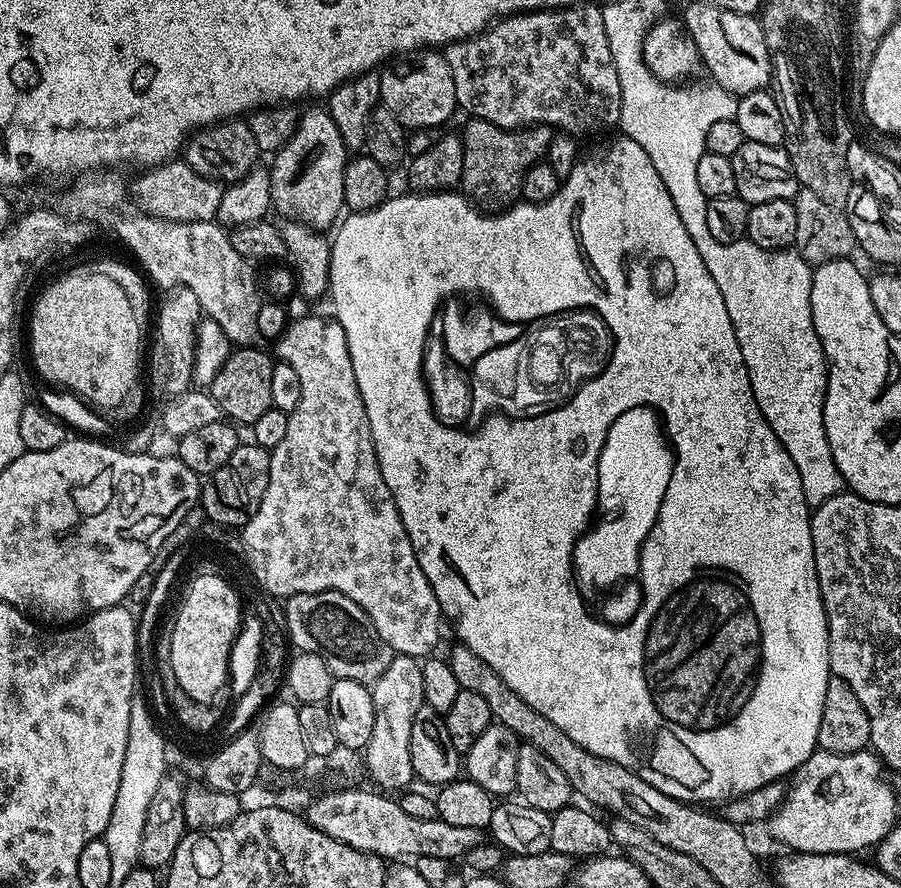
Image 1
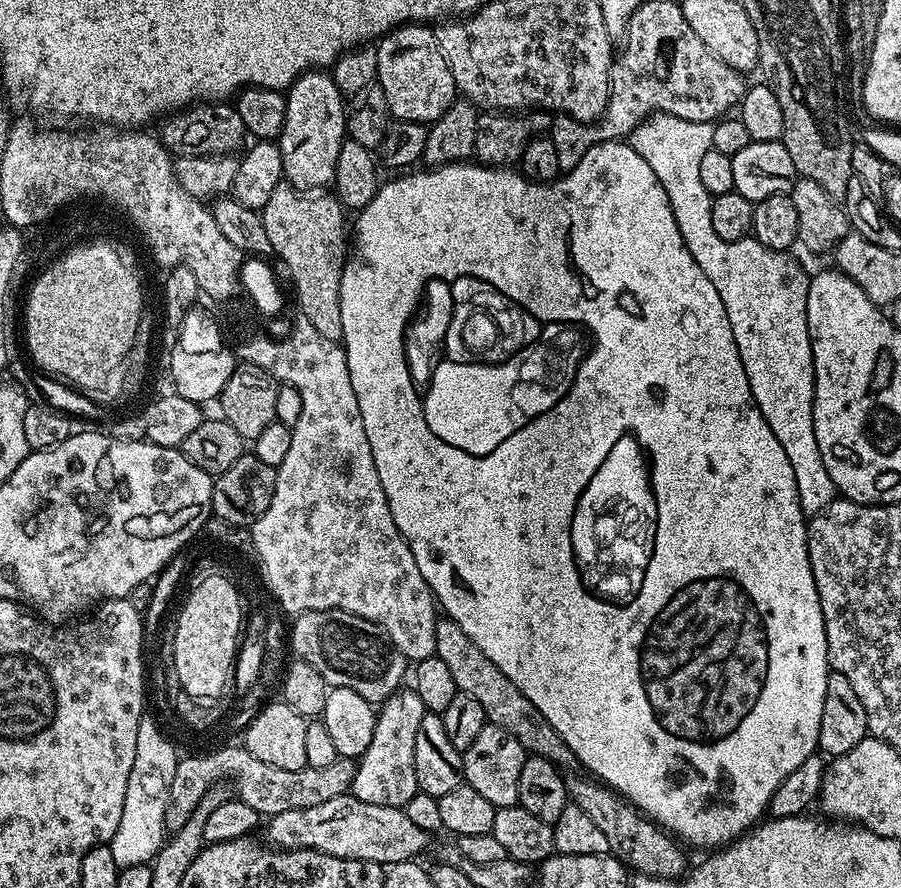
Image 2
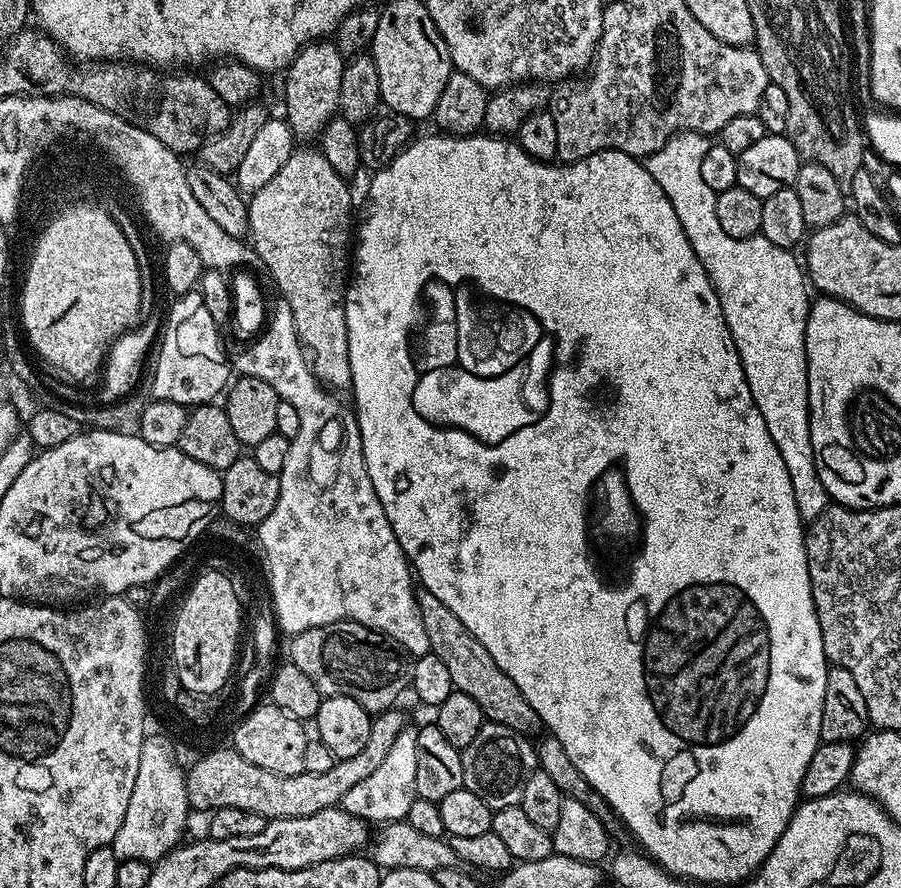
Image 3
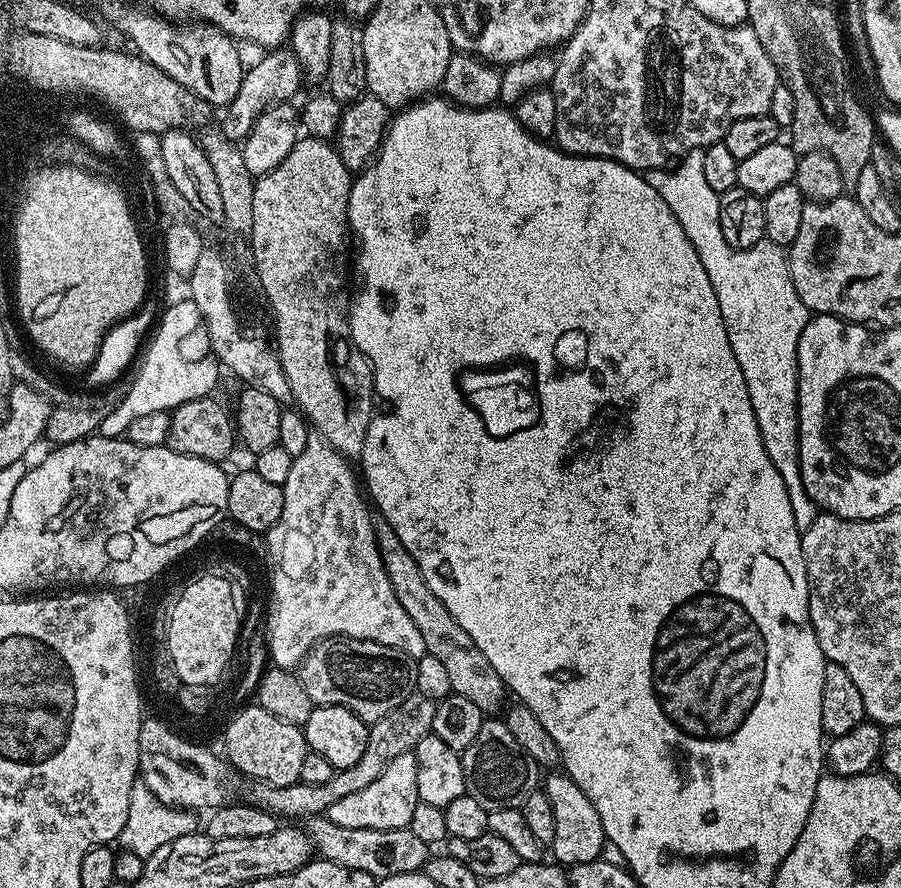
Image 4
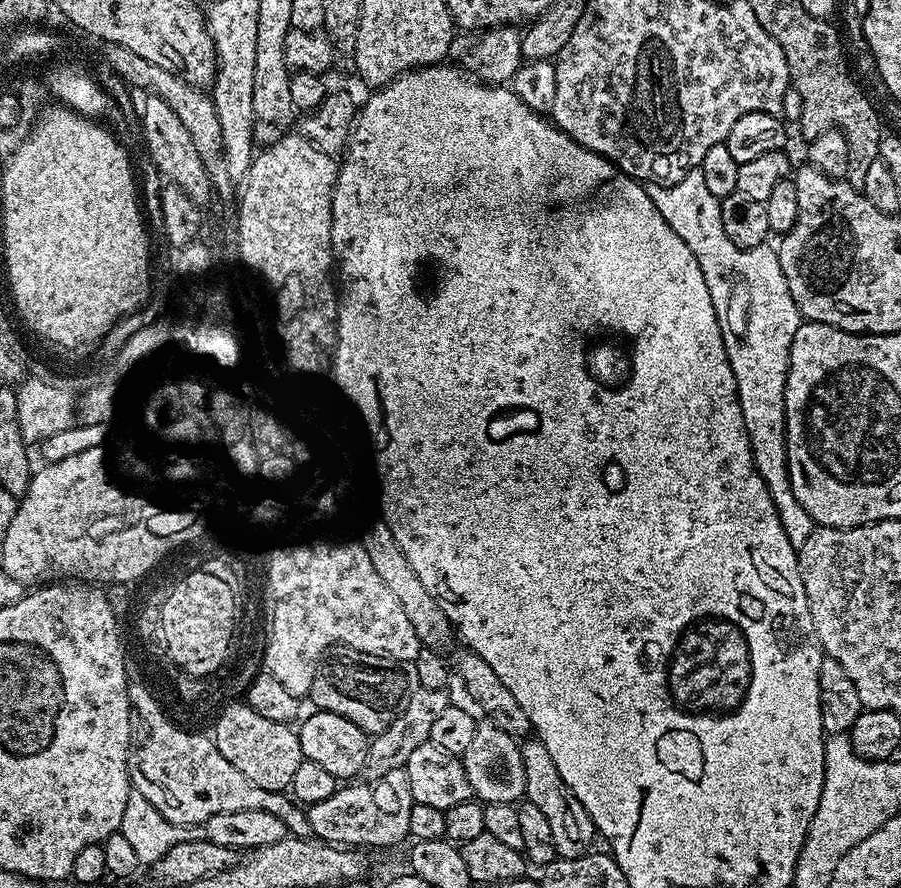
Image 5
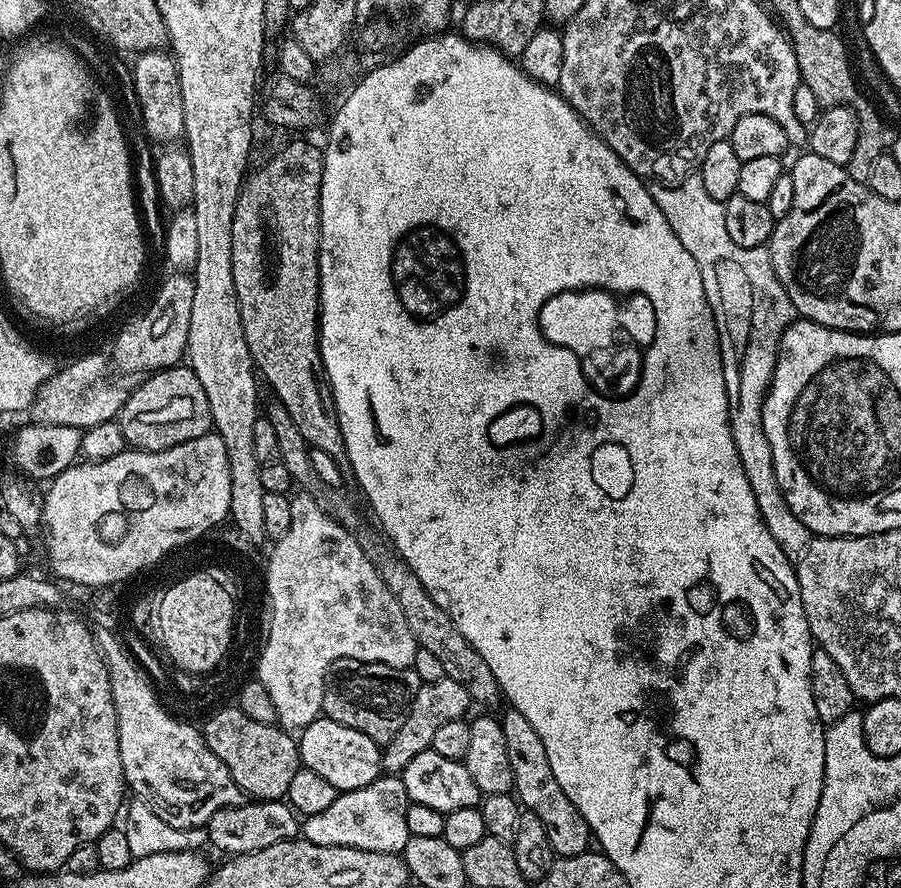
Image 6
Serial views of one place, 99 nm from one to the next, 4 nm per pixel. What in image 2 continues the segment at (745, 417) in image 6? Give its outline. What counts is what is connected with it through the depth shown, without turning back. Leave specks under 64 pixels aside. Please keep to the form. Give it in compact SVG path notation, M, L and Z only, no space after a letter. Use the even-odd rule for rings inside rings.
M653 112L637 128L631 129L630 136L632 148L638 150L642 158L646 158L650 170L654 170L654 174L658 174L658 182L662 182L666 198L670 198L670 210L674 210L674 222L678 222L678 230L682 230L682 242L686 242L686 250L694 254L694 262L702 266L702 274L714 282L714 290L718 290L718 298L722 298L722 306L726 306L726 318L730 318L730 330L734 330L734 342L738 346L754 402L766 418L770 430L774 430L774 438L778 438L782 450L786 450L786 458L790 458L794 482L798 482L798 502L805 517L816 516L826 510L832 500L837 499L838 493L822 462L822 454L818 454L818 438L814 438L814 358L806 322L809 273L804 273L803 266L792 254L770 250L755 238L723 240L714 234L714 226L710 223L713 197L706 186L702 186L700 176L702 158L706 150L712 148L714 130L711 123L690 122L665 112Z

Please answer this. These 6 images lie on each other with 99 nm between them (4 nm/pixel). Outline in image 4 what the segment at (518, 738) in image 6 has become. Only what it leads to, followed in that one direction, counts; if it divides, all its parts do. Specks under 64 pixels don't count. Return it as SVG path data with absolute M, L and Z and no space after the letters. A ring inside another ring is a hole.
M552 770L543 777L542 790L546 798L550 798L550 806L554 810L554 842L550 846L551 859L561 866L571 866L582 862L594 862L605 855L606 837L602 818L598 818L598 810L594 810L594 802L578 790L575 782L563 771Z

